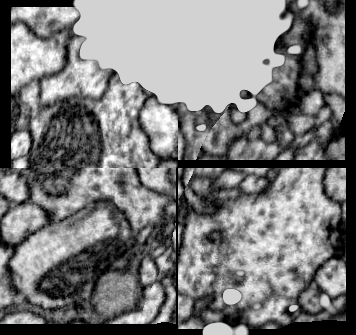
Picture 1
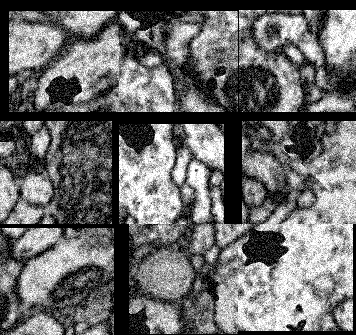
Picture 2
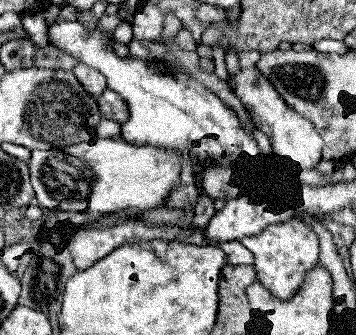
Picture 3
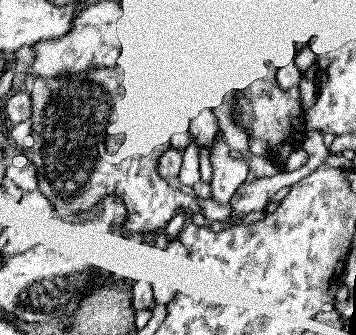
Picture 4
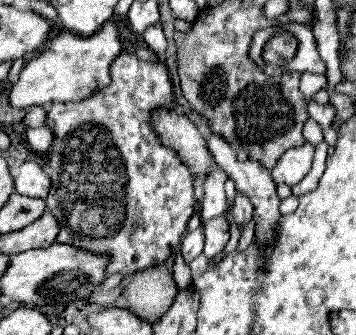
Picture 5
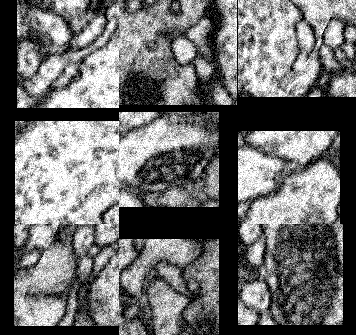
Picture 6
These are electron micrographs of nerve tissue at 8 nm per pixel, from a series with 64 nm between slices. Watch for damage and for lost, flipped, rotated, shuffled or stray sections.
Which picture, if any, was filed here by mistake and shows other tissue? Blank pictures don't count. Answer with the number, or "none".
3

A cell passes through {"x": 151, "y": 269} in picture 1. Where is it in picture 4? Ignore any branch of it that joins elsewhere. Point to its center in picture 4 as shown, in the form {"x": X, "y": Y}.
{"x": 143, "y": 299}

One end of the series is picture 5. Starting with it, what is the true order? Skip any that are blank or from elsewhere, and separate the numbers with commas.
5, 2, 6, 4, 1

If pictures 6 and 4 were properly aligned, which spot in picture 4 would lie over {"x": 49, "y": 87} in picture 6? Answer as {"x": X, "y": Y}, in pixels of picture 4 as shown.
{"x": 241, "y": 220}

